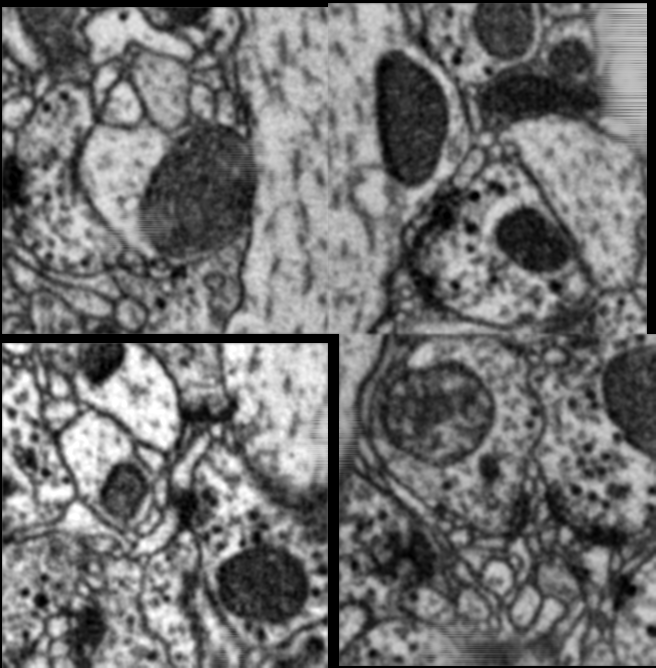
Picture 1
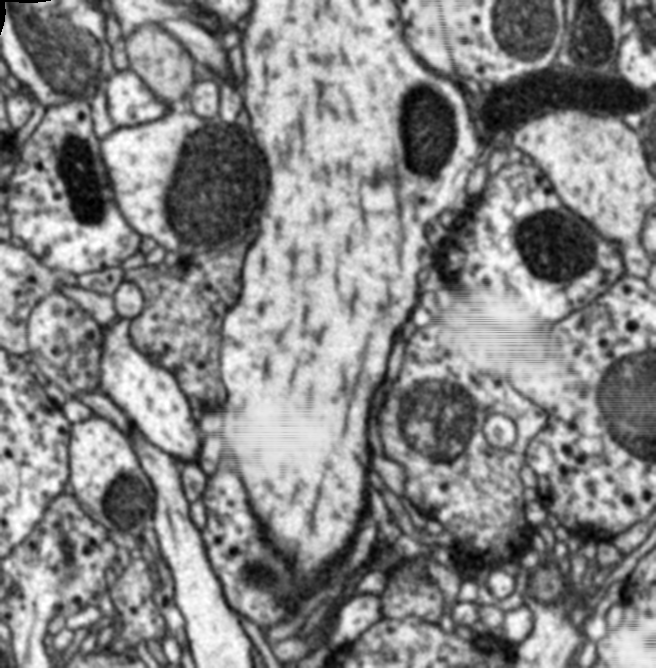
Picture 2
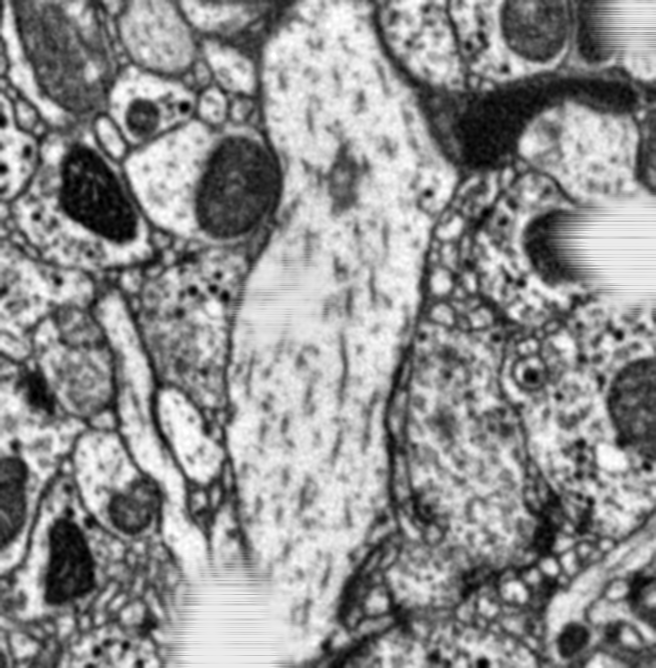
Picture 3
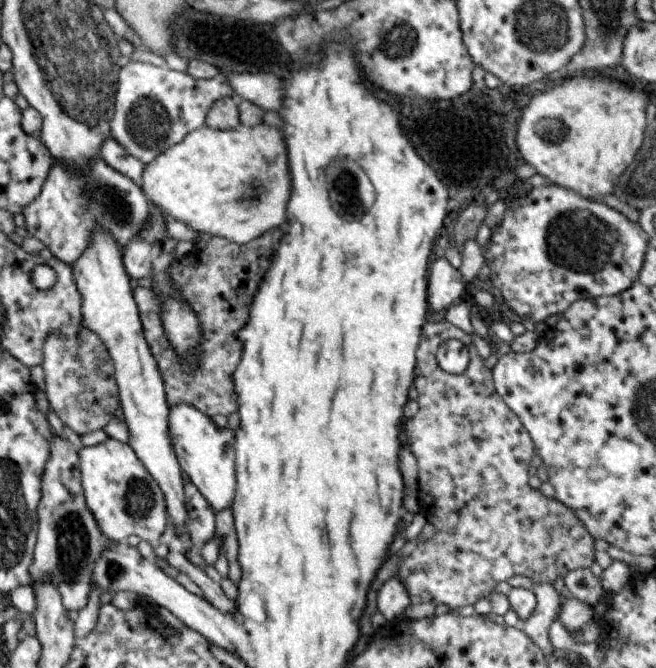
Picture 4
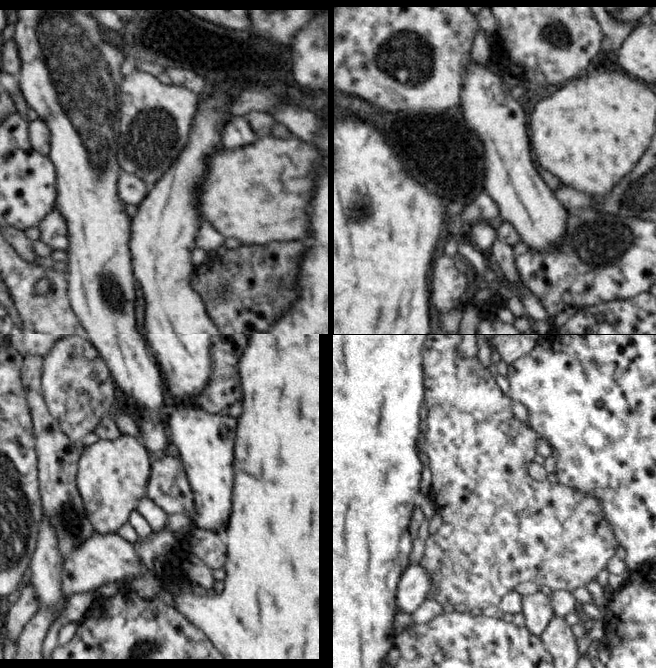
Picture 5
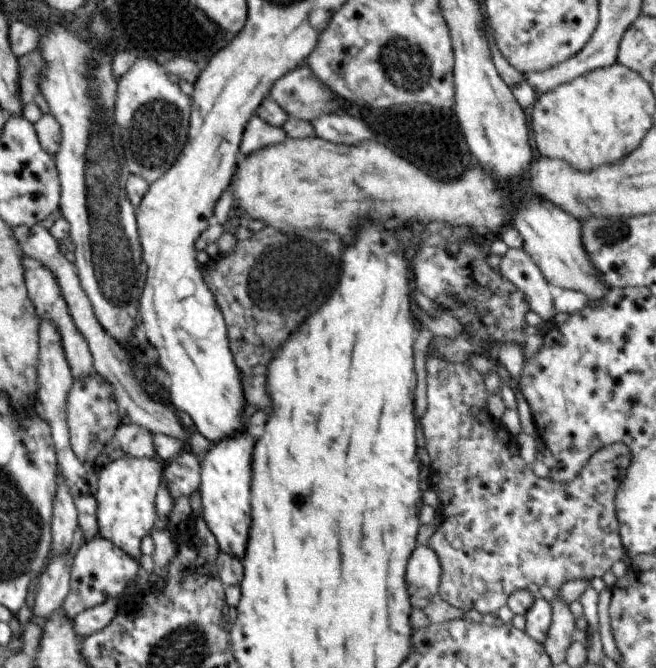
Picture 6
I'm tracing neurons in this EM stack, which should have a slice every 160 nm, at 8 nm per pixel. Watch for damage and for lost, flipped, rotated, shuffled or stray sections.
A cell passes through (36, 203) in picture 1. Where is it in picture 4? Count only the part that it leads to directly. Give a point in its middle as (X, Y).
(75, 202)

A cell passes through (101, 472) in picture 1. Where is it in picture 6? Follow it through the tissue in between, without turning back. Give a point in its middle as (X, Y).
(126, 492)

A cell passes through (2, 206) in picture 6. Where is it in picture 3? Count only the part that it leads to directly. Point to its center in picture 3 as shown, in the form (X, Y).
(1, 158)

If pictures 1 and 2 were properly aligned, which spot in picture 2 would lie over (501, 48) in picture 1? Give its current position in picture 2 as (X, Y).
(510, 46)

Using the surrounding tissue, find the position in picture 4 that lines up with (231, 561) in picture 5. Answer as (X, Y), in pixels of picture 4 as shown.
(240, 571)

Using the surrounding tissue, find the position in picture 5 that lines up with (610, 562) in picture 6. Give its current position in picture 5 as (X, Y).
(615, 562)

